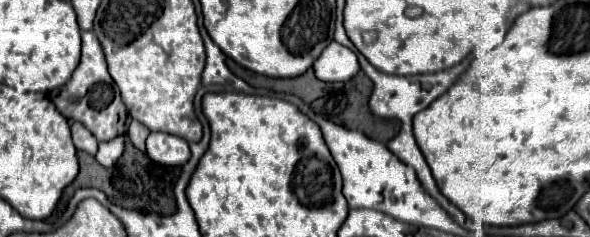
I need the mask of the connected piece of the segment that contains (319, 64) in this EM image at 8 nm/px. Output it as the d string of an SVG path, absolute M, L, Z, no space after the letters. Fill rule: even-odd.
M331 42L325 52L313 62L315 76L323 82L347 82L359 72L359 62L353 50Z

